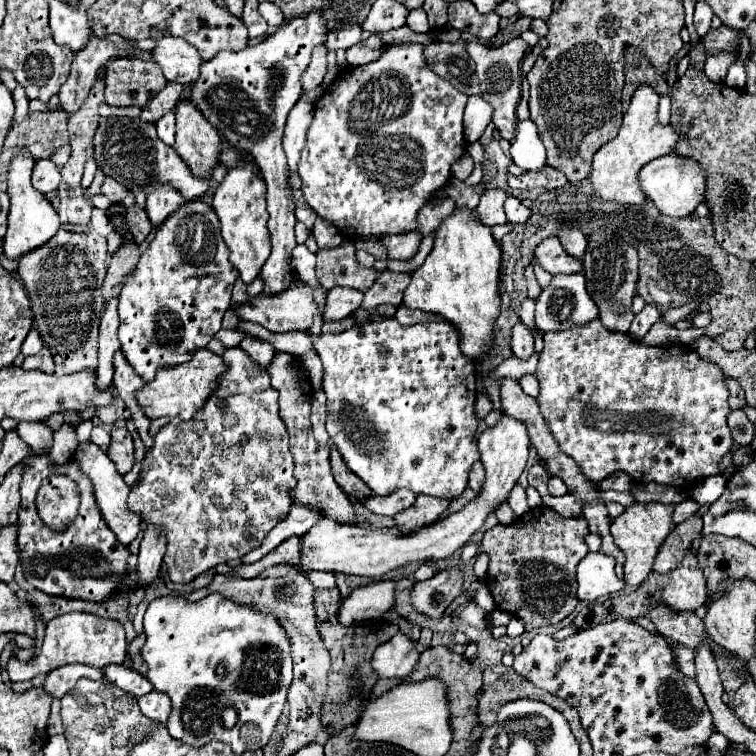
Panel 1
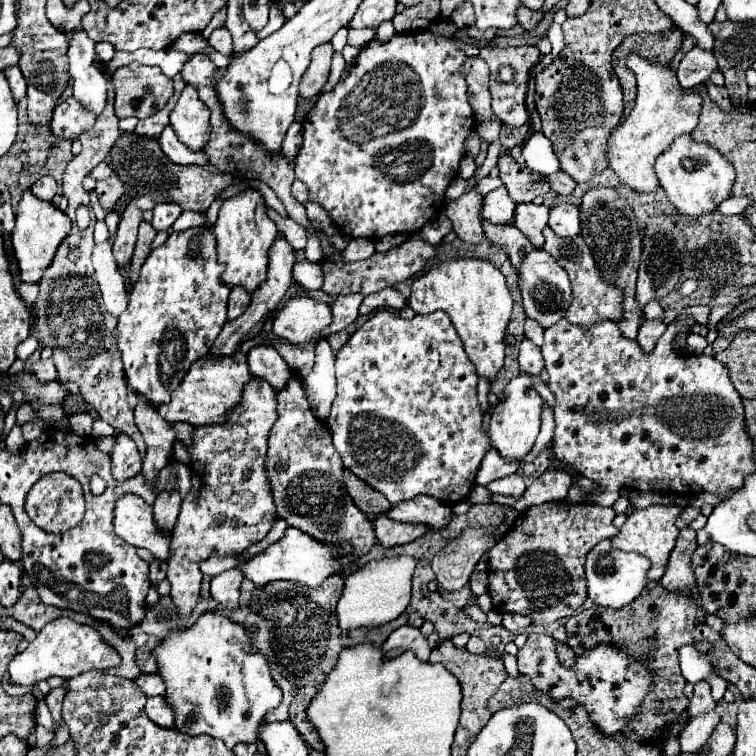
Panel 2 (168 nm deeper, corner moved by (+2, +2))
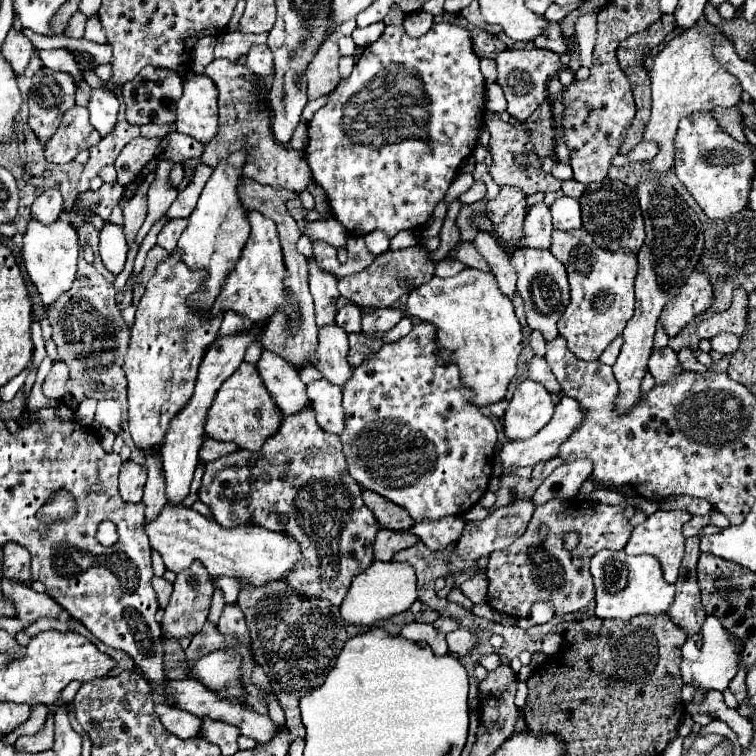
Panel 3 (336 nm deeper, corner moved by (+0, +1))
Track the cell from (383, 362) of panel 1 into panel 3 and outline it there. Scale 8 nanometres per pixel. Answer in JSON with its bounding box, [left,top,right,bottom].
[341,323,497,521]

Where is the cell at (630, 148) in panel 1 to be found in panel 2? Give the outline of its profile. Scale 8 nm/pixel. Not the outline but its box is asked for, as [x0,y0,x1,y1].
[607,54,701,194]

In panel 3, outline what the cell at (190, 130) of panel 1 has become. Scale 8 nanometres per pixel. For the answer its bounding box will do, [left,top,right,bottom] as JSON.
[177,75,219,143]

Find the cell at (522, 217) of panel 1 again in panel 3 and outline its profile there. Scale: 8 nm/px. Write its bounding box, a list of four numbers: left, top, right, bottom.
[517,203,553,249]

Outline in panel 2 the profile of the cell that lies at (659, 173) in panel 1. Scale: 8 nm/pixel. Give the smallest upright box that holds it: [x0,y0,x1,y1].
[655,134,735,216]

